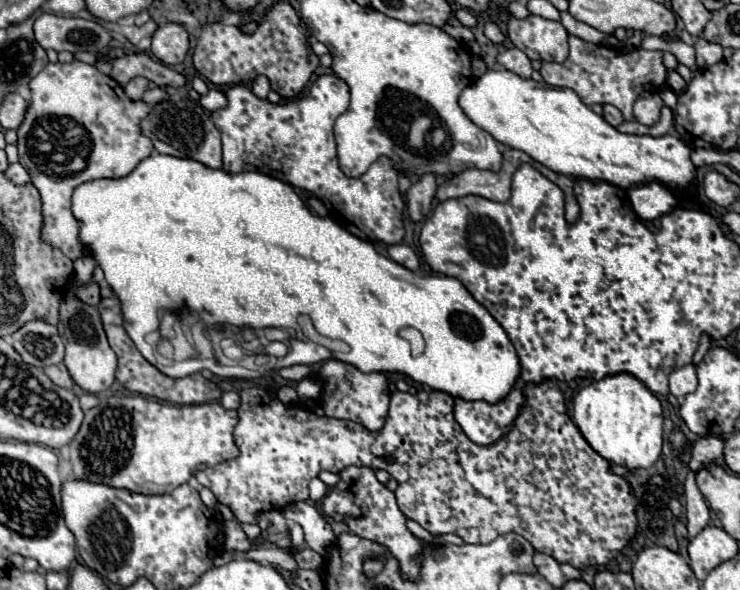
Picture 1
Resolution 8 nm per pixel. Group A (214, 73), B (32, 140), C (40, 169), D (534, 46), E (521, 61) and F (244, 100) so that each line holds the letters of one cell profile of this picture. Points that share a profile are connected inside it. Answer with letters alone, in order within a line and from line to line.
A
B C
D
E
F

